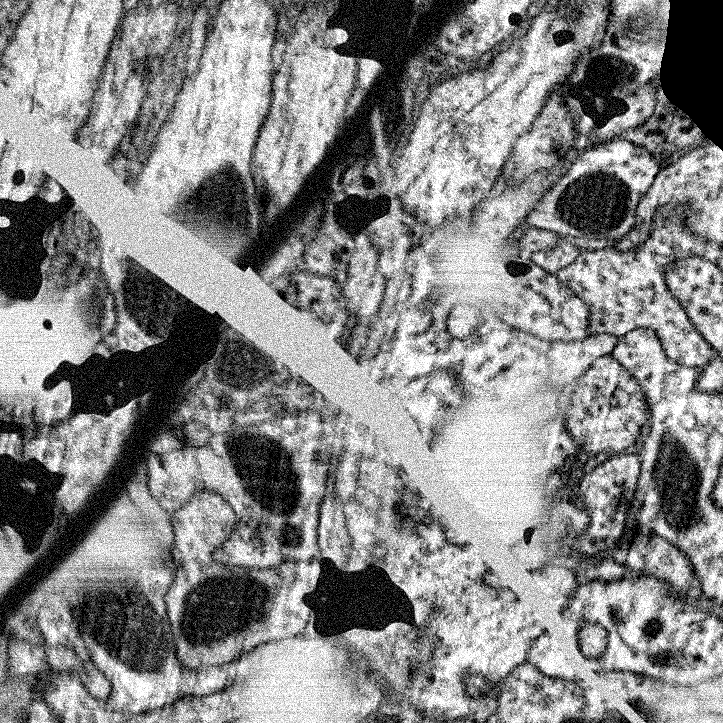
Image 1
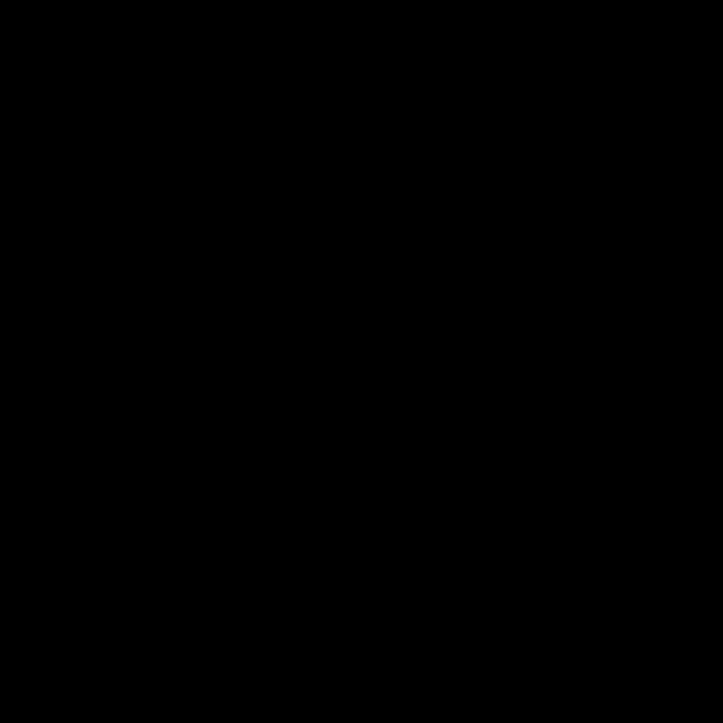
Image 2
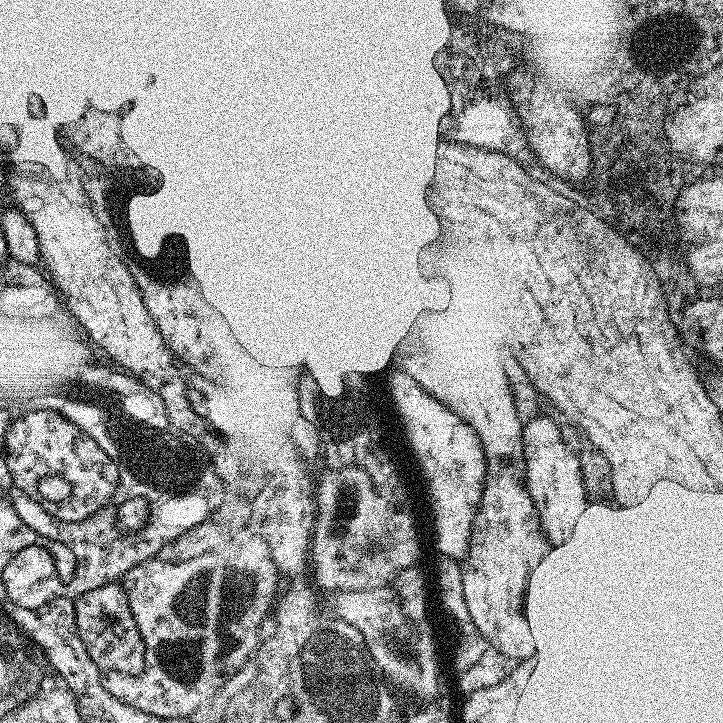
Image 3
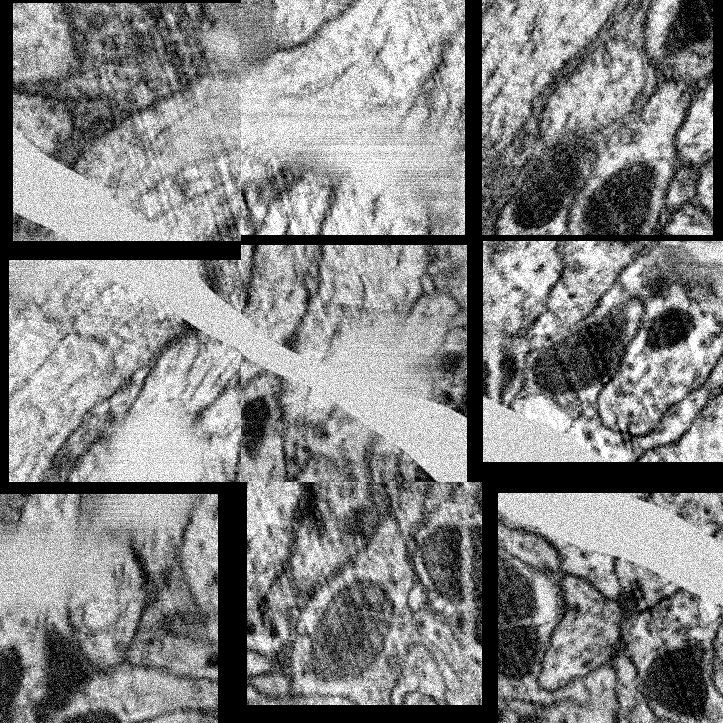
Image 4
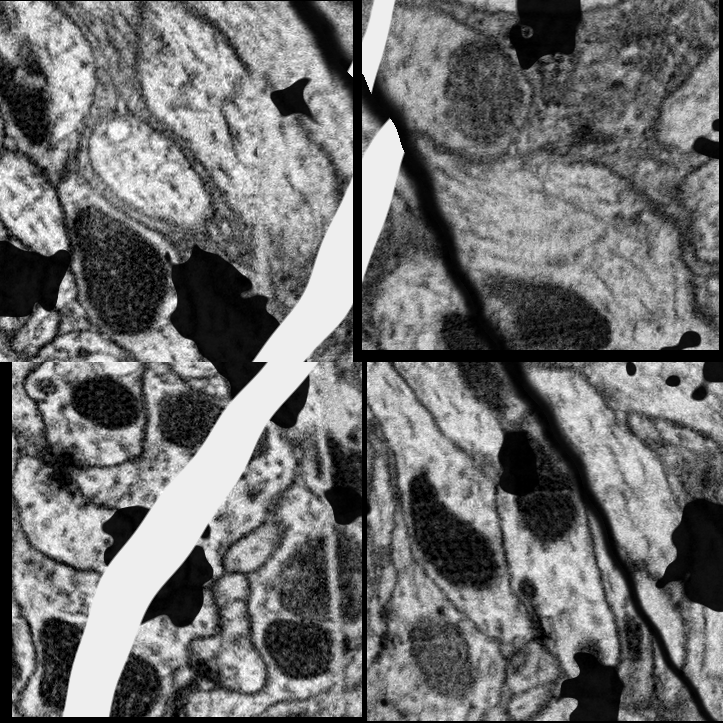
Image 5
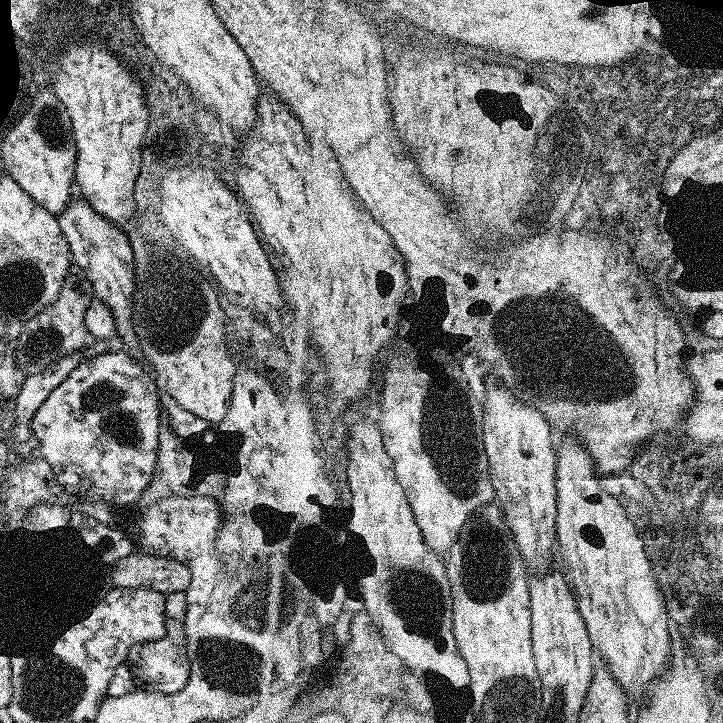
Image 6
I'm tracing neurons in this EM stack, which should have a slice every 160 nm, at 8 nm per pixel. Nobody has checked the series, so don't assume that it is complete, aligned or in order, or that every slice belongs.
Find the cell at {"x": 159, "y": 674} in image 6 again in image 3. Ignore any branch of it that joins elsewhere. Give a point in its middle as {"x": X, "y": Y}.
{"x": 103, "y": 621}

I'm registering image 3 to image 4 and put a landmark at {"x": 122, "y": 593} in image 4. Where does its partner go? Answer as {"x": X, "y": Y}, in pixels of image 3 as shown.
{"x": 492, "y": 614}

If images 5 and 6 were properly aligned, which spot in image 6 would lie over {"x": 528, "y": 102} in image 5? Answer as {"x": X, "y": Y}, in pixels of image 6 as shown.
{"x": 589, "y": 155}

